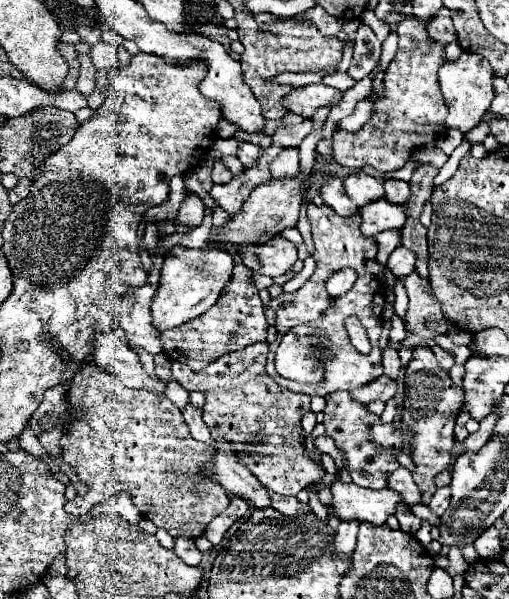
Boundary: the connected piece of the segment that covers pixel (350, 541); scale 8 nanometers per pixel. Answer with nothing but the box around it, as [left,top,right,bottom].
[334,523,360,557]

